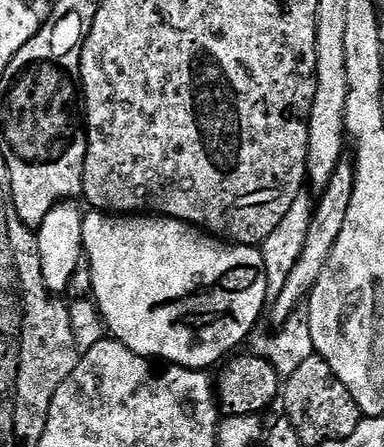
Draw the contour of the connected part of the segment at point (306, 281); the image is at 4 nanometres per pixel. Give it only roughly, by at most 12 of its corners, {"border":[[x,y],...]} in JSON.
{"border":[[343,158],[315,203],[305,247],[270,314],[283,324],[312,292],[350,208]]}

